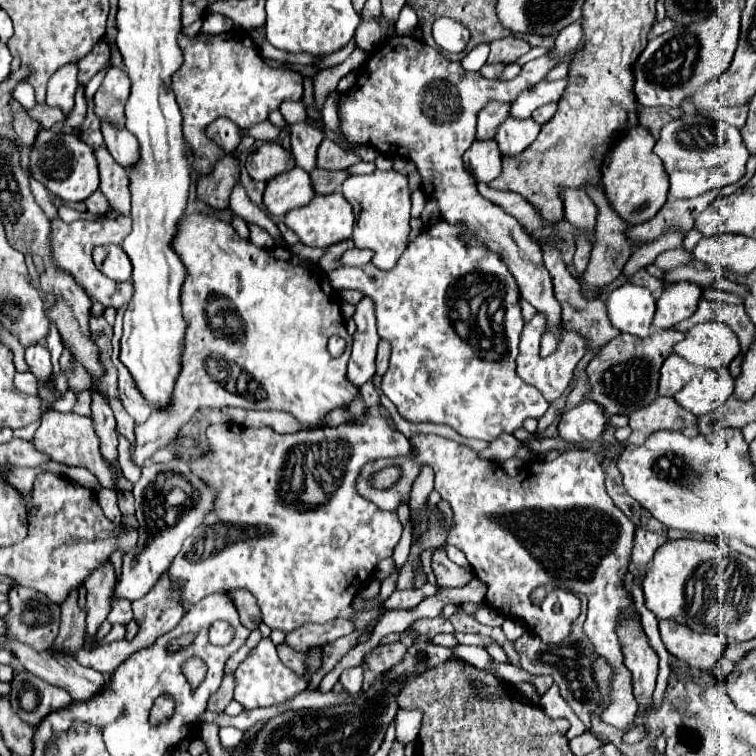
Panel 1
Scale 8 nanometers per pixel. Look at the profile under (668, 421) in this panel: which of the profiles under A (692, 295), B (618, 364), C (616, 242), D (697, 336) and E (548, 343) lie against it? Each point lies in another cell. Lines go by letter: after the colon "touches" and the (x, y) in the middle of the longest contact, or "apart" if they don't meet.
A: apart
B: touches (644, 405)
C: apart
D: apart
E: apart

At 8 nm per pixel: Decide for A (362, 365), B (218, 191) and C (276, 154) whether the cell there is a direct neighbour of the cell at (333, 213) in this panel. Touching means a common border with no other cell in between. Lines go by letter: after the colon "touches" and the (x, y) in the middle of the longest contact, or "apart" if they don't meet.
A: apart
B: apart
C: apart

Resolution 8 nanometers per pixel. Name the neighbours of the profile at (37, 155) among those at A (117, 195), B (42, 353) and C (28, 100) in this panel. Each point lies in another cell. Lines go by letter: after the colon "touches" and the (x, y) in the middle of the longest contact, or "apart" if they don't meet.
A: touches (98, 168)
B: apart
C: apart

